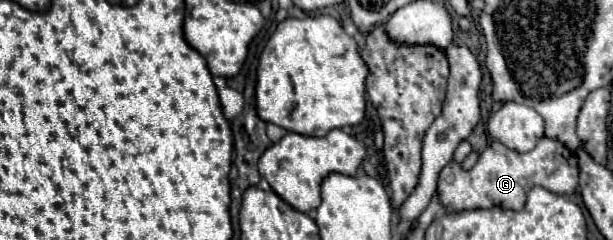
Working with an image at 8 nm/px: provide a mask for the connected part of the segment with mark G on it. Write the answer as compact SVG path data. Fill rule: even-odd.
M543 137L537 147L529 153L517 153L507 149L503 143L493 141L481 155L471 171L463 171L459 163L449 161L441 171L437 193L443 205L461 209L489 209L489 207L505 207L511 211L521 211L525 205L525 197L533 185L541 185L557 195L571 195L579 185L579 163L577 155L561 145L557 139Z

